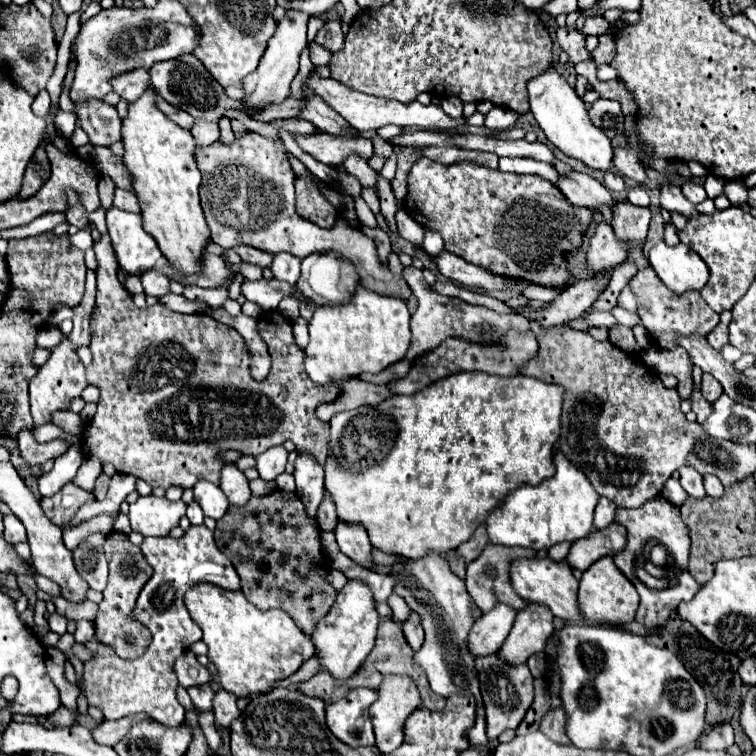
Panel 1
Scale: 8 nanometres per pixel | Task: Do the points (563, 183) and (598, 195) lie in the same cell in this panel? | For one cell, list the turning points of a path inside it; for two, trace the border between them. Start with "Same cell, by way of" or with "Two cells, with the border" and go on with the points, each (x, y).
Same cell, by way of (580, 191)

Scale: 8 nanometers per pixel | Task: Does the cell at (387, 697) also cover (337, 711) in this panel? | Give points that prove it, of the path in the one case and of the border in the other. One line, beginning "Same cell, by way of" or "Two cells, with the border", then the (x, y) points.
Two cells, with the border (375, 747), (375, 734), (373, 731), (373, 724), (369, 713), (369, 709), (372, 707), (372, 704), (376, 703), (378, 691)

